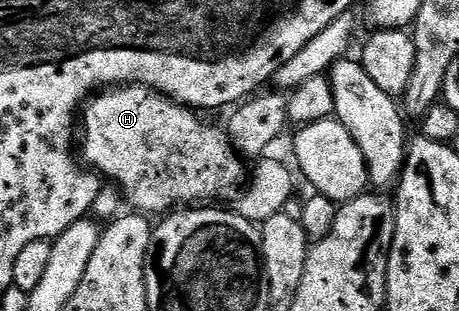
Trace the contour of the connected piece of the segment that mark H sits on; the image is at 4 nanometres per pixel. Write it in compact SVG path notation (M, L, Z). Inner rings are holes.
M139 84L108 88L95 97L82 110L83 161L115 186L123 201L132 205L129 207L133 211L145 216L164 216L189 204L212 204L215 198L231 199L245 185L245 159L236 153L236 147L232 145L227 133L221 127L219 130L212 122L203 122L200 119L203 117L197 111L173 102L159 90L151 90Z

